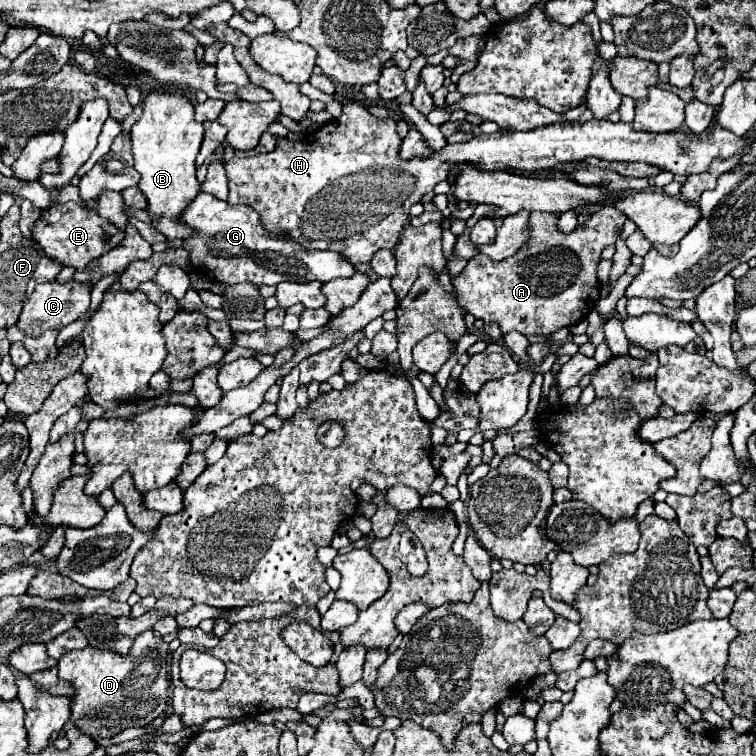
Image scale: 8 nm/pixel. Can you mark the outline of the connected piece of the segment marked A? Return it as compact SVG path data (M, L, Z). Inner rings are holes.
M602 205L584 225L578 225L572 233L564 233L558 229L558 213L532 213L530 215L530 239L518 253L506 257L502 261L490 261L490 257L476 255L468 261L464 271L452 281L454 295L468 313L484 323L496 323L502 335L510 331L518 331L526 337L530 335L550 335L558 329L576 325L582 321L600 299L600 281L596 275L600 253L606 245L614 245L620 229L626 221L624 213L620 213L614 205Z

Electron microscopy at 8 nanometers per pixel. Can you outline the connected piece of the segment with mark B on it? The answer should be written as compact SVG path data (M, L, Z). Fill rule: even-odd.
M150 93L142 101L142 117L132 125L132 155L134 169L140 171L140 191L148 201L148 213L152 225L162 231L170 241L188 239L194 227L182 221L182 209L194 201L200 193L196 179L196 155L204 137L204 127L194 119L192 103L182 95L172 93Z

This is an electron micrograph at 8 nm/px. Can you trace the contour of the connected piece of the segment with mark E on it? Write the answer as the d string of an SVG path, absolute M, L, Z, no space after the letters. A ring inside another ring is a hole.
M74 201L60 203L60 205L54 205L52 209L48 209L48 213L42 215L32 225L32 235L44 247L46 257L60 261L64 267L74 267L76 271L86 269L86 265L92 259L102 257L102 253L108 253L110 249L118 247L120 241L124 239L124 233L116 225L112 225L110 221L100 217L96 209L84 207Z

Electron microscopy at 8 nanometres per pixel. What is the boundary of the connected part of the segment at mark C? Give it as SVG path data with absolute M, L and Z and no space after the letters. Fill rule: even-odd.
M58 281L38 285L34 293L28 297L26 305L22 307L22 313L18 317L18 329L22 329L28 337L38 337L46 329L62 329L76 319L80 319L90 309L90 287L78 285L74 281L68 281L60 285Z

